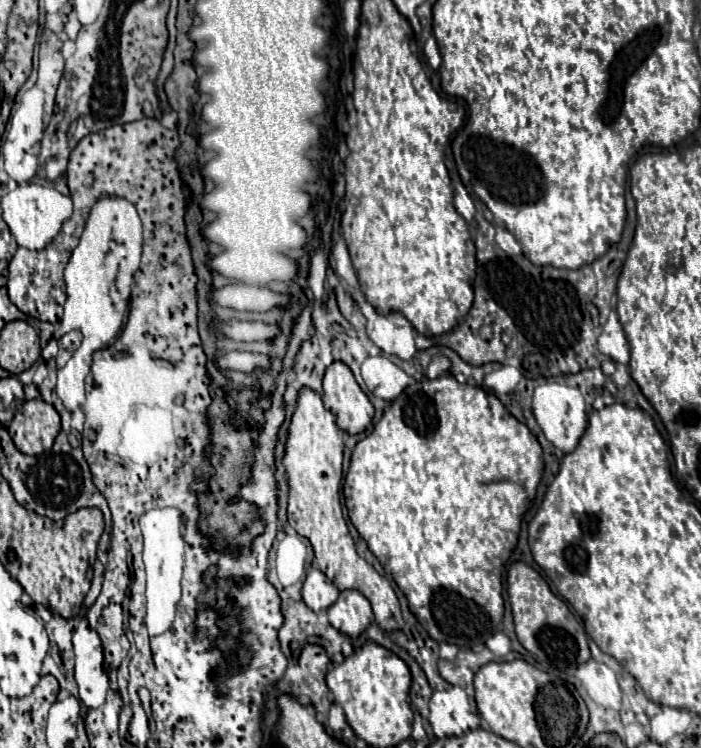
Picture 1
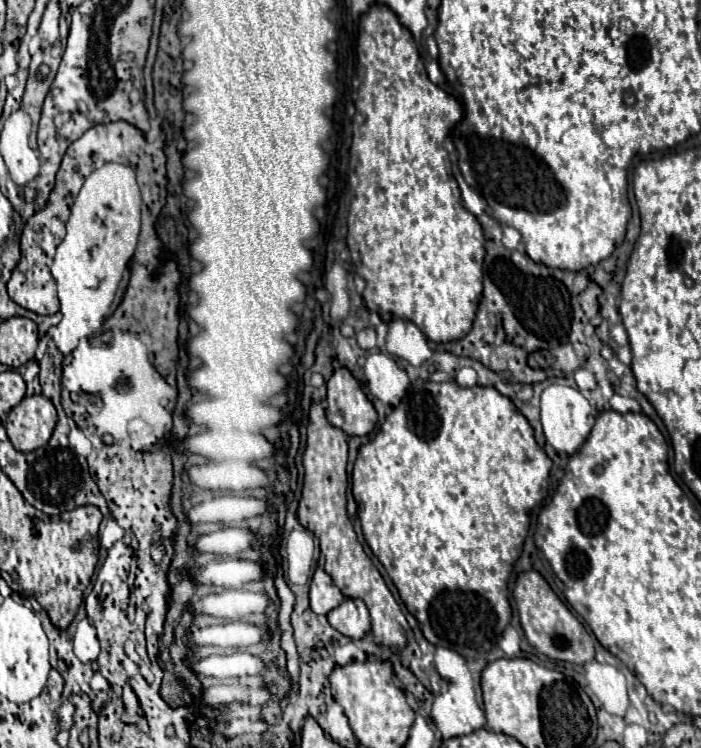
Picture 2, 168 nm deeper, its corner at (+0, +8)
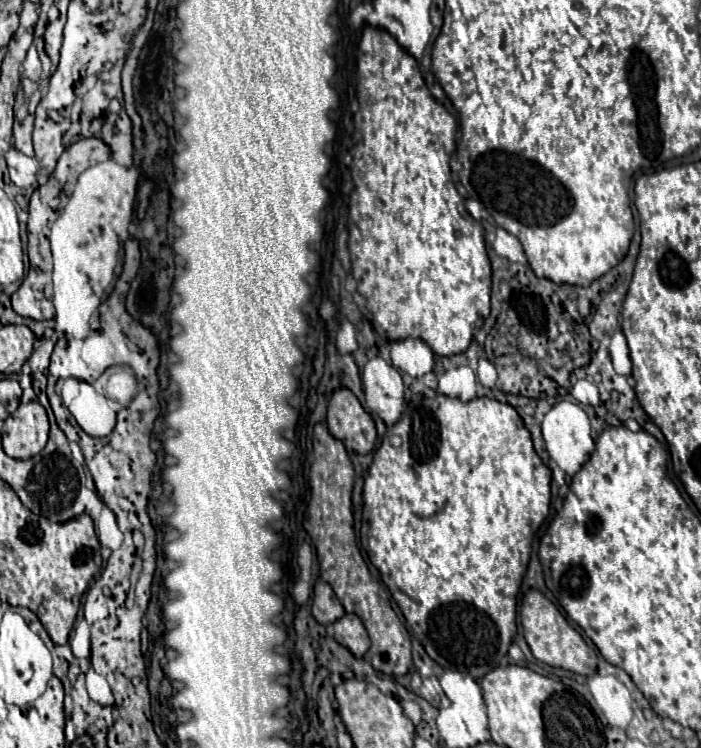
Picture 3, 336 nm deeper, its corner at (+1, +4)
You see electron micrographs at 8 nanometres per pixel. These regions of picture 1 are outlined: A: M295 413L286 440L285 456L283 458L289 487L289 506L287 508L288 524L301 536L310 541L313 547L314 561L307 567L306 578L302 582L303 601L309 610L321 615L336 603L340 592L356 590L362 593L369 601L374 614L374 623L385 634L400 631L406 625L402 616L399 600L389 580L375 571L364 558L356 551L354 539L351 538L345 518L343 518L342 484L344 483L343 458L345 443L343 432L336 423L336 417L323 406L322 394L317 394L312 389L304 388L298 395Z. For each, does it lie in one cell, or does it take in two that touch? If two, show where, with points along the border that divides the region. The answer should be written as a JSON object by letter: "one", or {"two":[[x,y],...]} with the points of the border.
{"A":{"two":[[312,564],[338,588],[339,592]]}}

